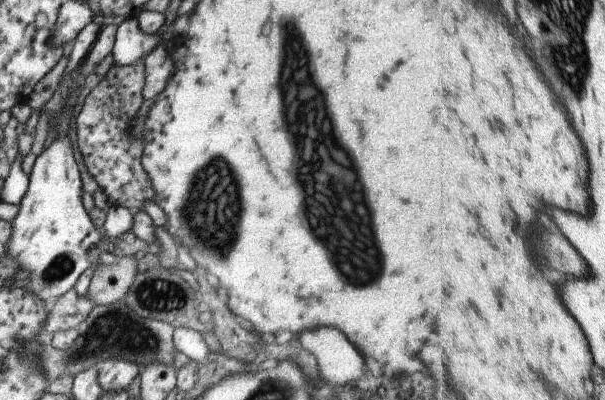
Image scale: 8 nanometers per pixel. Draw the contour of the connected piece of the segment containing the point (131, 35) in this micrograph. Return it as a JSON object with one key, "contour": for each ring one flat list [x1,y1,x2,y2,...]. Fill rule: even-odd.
{"contour":[[138,16,127,17,116,32,115,44,112,48,114,62,119,66,125,66,134,64,138,60,143,61,163,42,165,50,172,53,177,38,172,37,164,41,161,34,143,34,139,30]]}

